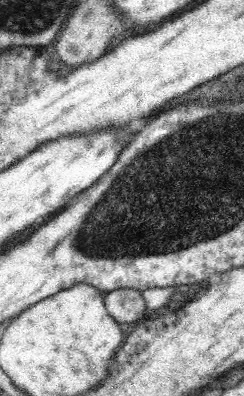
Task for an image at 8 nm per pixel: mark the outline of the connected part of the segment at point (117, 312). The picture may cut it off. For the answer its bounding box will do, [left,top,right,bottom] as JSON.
[106,288,146,322]

